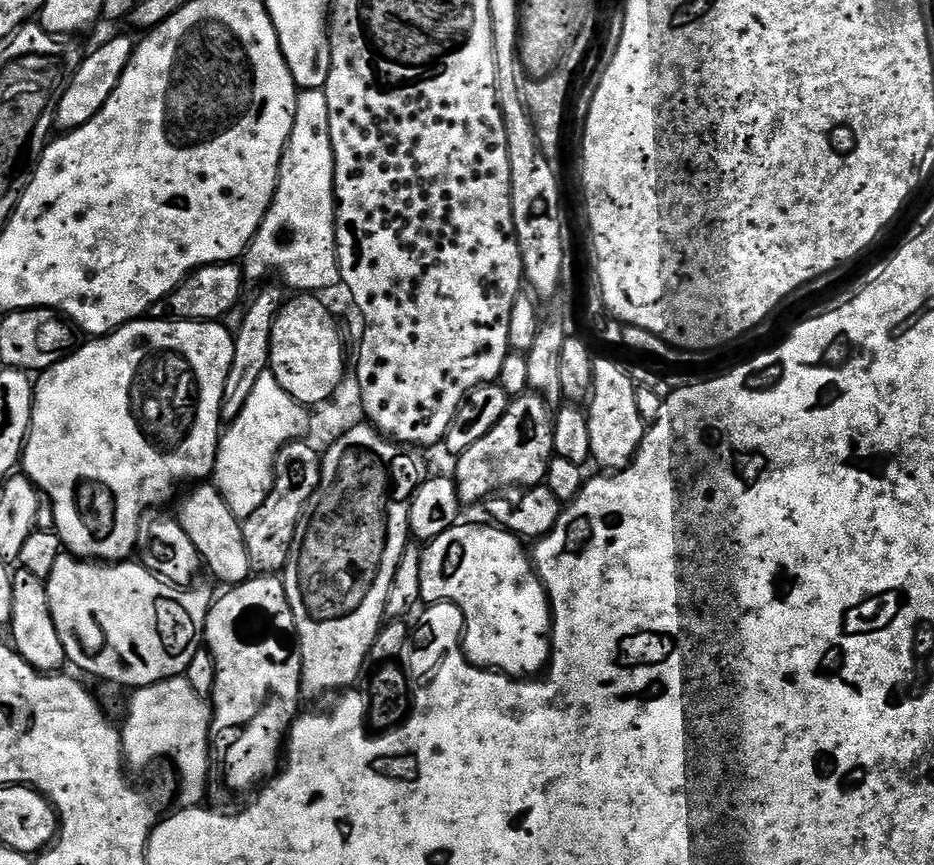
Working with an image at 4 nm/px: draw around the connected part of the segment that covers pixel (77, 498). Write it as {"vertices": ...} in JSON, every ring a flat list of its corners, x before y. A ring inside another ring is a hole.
{"vertices":[[141,318,132,320,129,324,123,324,121,328,111,332,109,336,89,339,89,344,81,343,75,352,65,360,59,360,54,366,50,366,46,371,39,373,38,379,34,384,34,395,32,397,32,426,28,429,28,441,24,444,24,458,22,461,22,472,27,476,36,488,52,503,52,520,55,531,60,533,61,545,71,555,80,557,81,560,94,560,97,562,124,562,129,559,132,551,137,551,140,544,140,517,149,509,156,510,172,496,172,487,176,480,192,480,188,482,204,482,215,473,216,470,216,451,220,445,222,435,222,421,220,419,220,407,222,406,222,390,226,390,226,374,230,374,230,362,234,362,234,336,231,331,224,329,225,325,220,322,198,322,197,320,153,320,151,318]]}

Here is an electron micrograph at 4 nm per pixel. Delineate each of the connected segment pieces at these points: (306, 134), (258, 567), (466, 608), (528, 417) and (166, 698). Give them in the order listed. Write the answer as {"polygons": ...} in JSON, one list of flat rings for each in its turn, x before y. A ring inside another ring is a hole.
{"polygons":[[[319,88,303,89,296,97,294,126,284,147,276,193,256,237,242,257,245,281,260,280,277,272,289,289,296,288,292,290,300,294,320,294,323,288,341,283,336,257,335,173,326,94]],[[291,440,276,456,276,480,266,502,262,502,262,506,258,506,258,510,242,522,253,573,276,574,283,569,292,549,302,510,320,485,321,459,322,456,310,450,304,440]],[[457,522,450,530,438,534,438,538,427,541,426,547,423,549,422,590,420,594,424,598,433,596,436,600,449,600,454,607,460,608,461,614,464,615,464,645,462,645,462,651,470,663,476,665,477,668,491,670,492,656,500,656,500,652,504,652,504,648,532,648,532,636,528,636,528,624,552,624,552,605,548,603,548,592,544,589,544,584,534,571,529,553,526,548,524,552,523,546,520,545,523,544,521,537,513,536,511,532,499,526,493,526,488,522,485,522,485,524,464,523]],[[529,390,523,396,515,397,498,426,494,426,486,438,474,442,470,450,455,457,454,479,461,505,479,505,505,488,525,489,545,483,548,464,554,455,553,419,549,404,535,392]],[[171,676,156,684,137,687,128,700,128,713,120,728,120,741,124,747,124,762,129,769,148,768,159,760,173,760,176,772,180,775,178,784,178,804,180,808,195,808,205,803,208,794,208,771,212,765,210,737,212,734,212,709,209,701,190,686,184,676]]]}

